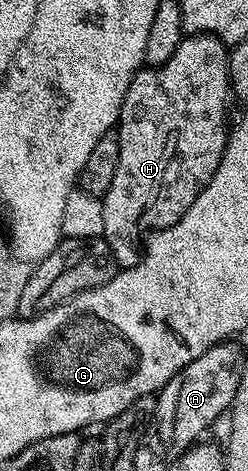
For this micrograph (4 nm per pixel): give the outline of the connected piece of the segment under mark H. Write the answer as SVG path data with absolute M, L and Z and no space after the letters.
M191 34L183 37L182 42L176 48L176 52L172 52L172 56L168 56L168 60L164 60L159 66L147 65L135 74L132 84L128 84L128 92L122 101L116 127L118 143L120 144L120 160L116 160L116 176L112 176L112 184L108 184L108 192L101 198L102 211L104 212L102 237L105 238L108 248L112 252L114 259L117 260L119 267L125 268L140 264L142 255L146 252L146 244L150 235L179 222L184 216L184 212L188 212L188 208L192 208L192 204L198 199L200 192L204 192L204 188L213 180L216 168L220 168L220 160L224 156L228 141L226 105L230 102L230 94L232 95L230 50L227 43L214 34Z

